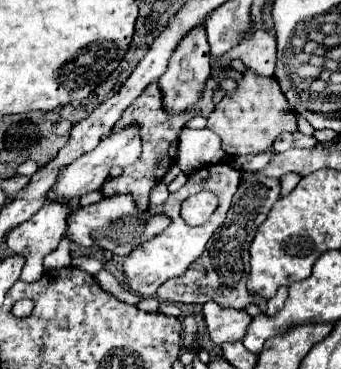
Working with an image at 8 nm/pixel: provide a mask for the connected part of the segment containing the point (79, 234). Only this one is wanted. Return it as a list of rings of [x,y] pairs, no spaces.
[[[115,195],[111,199],[101,199],[95,205],[83,207],[79,211],[75,211],[73,215],[69,215],[67,221],[67,237],[71,239],[71,243],[81,245],[81,247],[101,247],[101,249],[109,249],[115,255],[129,255],[137,245],[149,241],[151,237],[159,235],[165,227],[169,225],[169,219],[165,215],[155,215],[149,217],[147,211],[139,213],[135,209],[135,203],[129,195]]]

